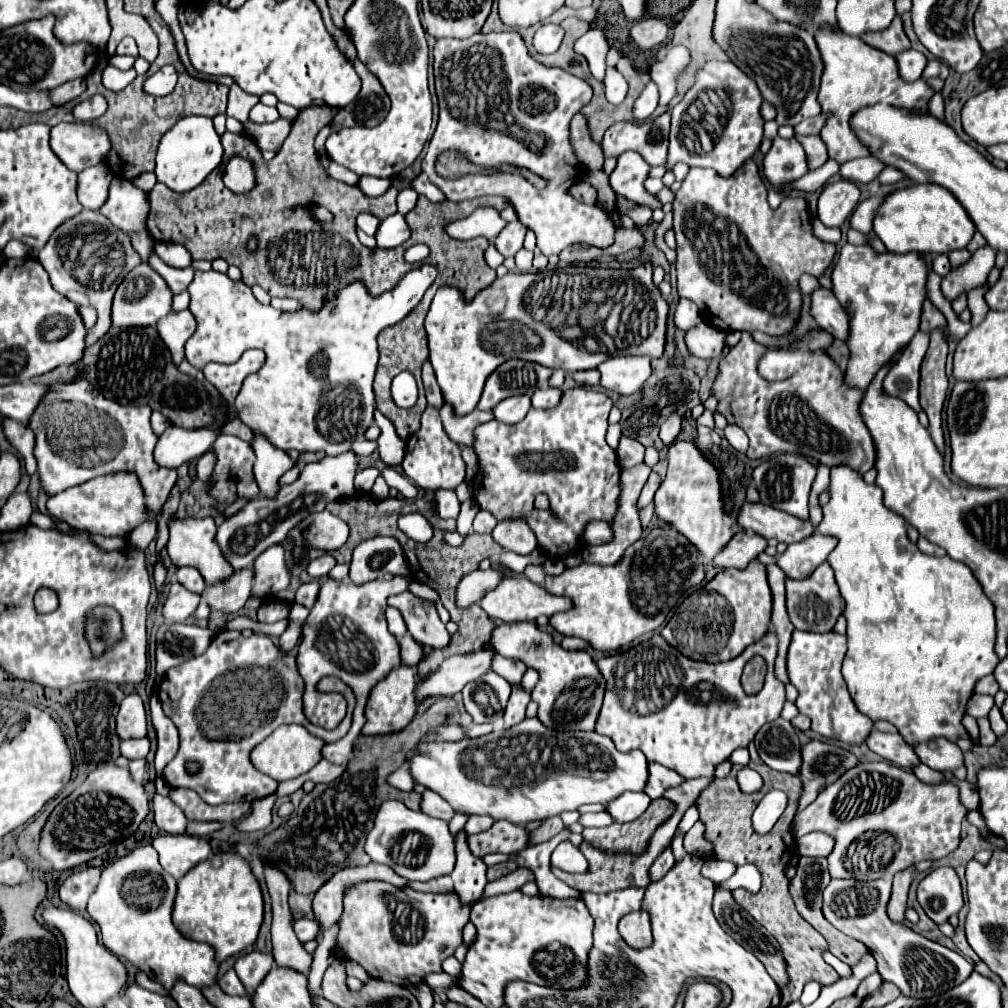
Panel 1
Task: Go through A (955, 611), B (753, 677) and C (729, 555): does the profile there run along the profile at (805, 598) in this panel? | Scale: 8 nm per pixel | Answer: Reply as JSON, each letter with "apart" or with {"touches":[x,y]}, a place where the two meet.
{"A":{"touches":[837,585]},"B":"apart","C":"apart"}

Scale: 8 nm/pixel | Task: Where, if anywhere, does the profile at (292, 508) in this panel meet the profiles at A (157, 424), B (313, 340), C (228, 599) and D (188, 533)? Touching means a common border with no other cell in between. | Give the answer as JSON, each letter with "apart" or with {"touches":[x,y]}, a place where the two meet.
{"A":"apart","B":{"touches":[338,454]},"C":{"touches":[244,567]},"D":{"touches":[222,551]}}

